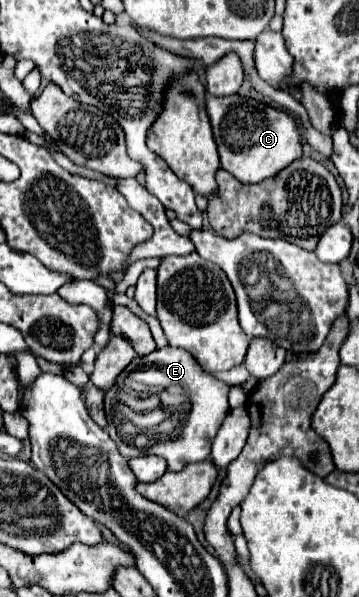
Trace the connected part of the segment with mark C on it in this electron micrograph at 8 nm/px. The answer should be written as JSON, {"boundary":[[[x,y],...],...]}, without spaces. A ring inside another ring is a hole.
{"boundary":[[[240,94],[210,98],[206,108],[220,154],[220,166],[240,182],[262,182],[270,176],[276,176],[280,170],[302,156],[302,138],[298,124],[290,114],[276,110],[260,100],[242,98]]]}

